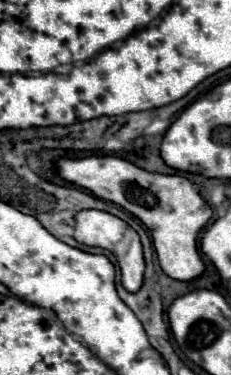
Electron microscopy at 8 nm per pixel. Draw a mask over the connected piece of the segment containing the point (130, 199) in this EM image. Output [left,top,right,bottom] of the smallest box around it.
[56,156,212,280]

